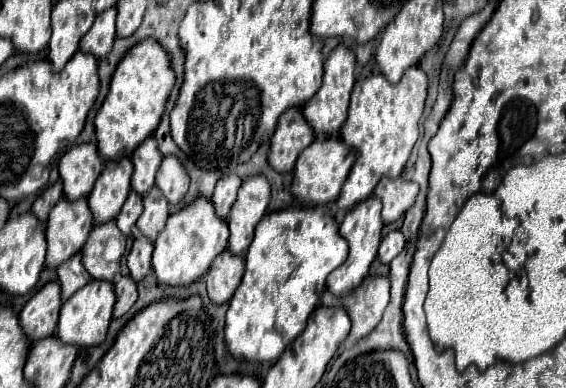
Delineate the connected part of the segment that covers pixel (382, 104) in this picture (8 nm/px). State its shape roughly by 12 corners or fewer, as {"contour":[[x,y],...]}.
{"contour":[[427,75],[355,83],[341,137],[359,149],[337,205],[351,209],[419,137]]}

